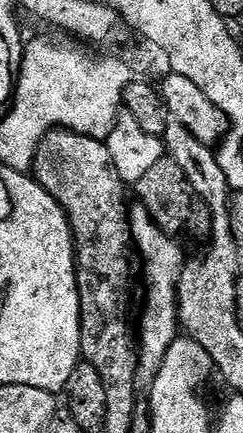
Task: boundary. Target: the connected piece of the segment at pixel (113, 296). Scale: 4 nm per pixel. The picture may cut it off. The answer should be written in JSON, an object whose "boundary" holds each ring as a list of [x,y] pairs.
{"boundary":[[[52,130],[43,138],[37,155],[33,161],[33,169],[31,171],[32,177],[36,178],[37,183],[41,185],[51,197],[63,208],[63,212],[67,216],[69,226],[73,230],[73,244],[76,247],[75,257],[77,259],[77,291],[81,297],[81,334],[135,334],[135,314],[133,318],[133,281],[138,281],[139,274],[133,271],[131,262],[129,260],[129,250],[123,246],[119,250],[113,250],[113,234],[130,233],[129,229],[129,211],[131,209],[130,203],[125,203],[125,190],[127,190],[127,183],[119,176],[119,171],[115,168],[115,163],[111,158],[111,152],[108,151],[106,143],[100,138],[92,138],[86,134],[80,134],[74,130]]]}

